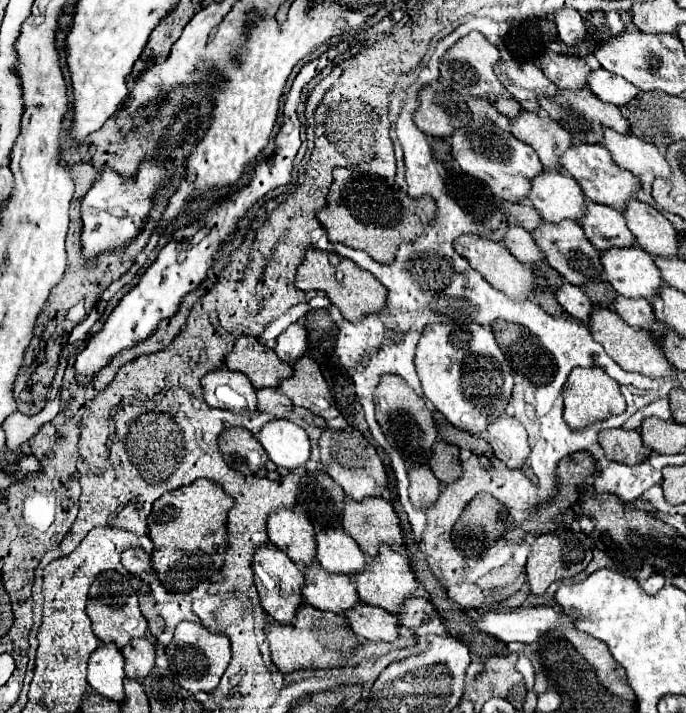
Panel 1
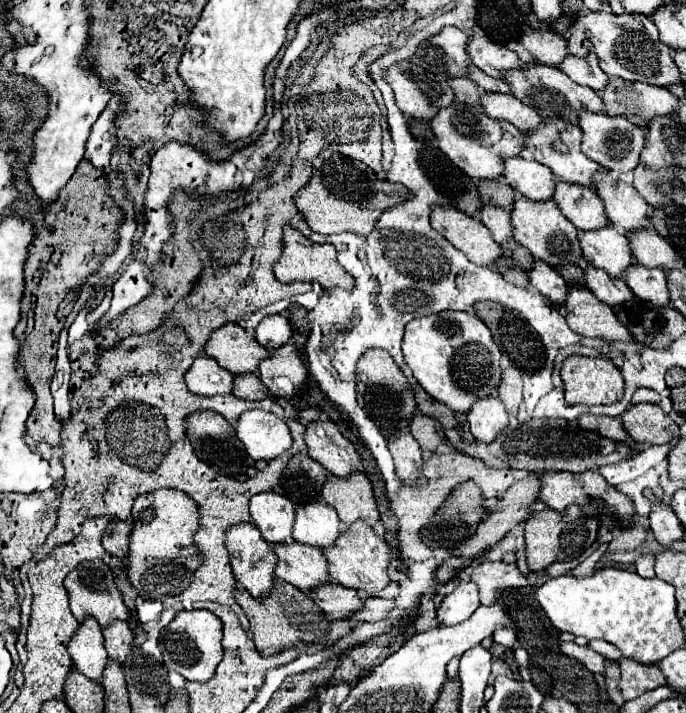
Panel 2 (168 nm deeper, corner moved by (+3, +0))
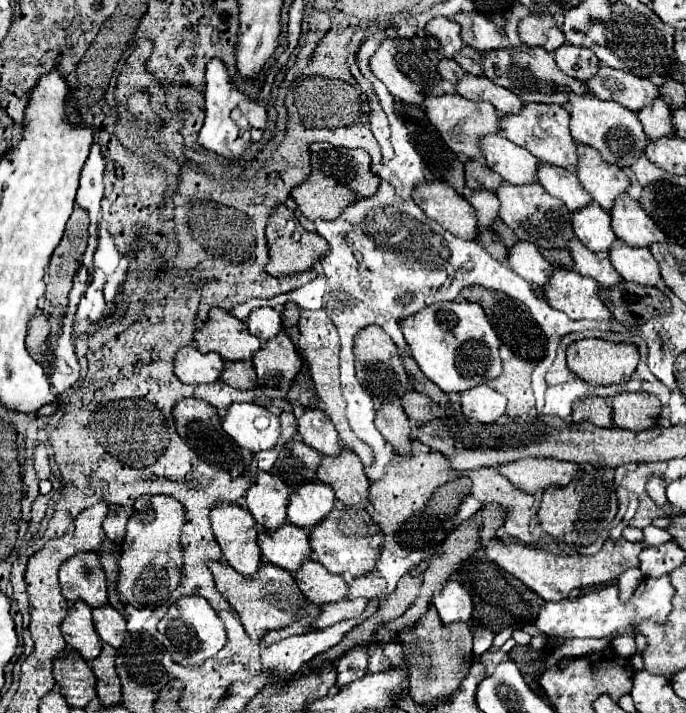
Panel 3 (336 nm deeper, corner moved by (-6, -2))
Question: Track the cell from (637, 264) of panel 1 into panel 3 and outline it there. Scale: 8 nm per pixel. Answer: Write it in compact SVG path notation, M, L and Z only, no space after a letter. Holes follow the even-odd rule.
M597 202L579 212L573 212L573 230L577 238L589 250L593 250L593 254L601 256L607 256L611 252L611 244L617 240L615 230L611 230L611 216L599 208Z

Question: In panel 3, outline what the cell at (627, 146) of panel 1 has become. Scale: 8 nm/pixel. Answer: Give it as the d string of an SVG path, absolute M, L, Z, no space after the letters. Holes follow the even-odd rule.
M569 94L569 104L571 104L571 134L579 144L595 148L601 158L607 164L615 164L619 168L629 168L635 164L641 154L645 154L645 146L649 142L647 134L643 132L643 126L637 118L635 112L627 110L625 106L619 106L617 102L603 102L595 98L593 94L589 96L575 96Z

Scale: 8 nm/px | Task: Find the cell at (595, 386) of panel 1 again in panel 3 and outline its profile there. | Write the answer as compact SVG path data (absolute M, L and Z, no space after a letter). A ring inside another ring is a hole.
M587 338L587 340L577 340L567 348L569 370L591 386L611 386L629 380L637 368L637 362L639 362L639 352L637 346L633 344L611 344L605 340Z

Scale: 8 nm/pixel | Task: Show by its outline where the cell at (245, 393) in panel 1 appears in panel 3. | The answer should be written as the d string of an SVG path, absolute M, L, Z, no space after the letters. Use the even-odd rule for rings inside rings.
M187 346L175 356L175 374L185 384L209 384L219 382L223 372L223 358L217 352L201 354L199 350Z

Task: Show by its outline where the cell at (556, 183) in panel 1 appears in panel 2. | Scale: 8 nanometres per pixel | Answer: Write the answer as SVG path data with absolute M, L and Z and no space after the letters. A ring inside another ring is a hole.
M512 156L504 162L504 178L518 196L530 200L552 200L554 196L554 174L550 168L536 160Z

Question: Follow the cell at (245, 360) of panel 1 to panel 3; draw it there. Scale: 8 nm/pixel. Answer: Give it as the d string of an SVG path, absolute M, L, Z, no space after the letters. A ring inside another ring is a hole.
M221 308L209 312L209 320L195 332L195 342L199 350L217 352L227 362L251 362L261 348L259 338L249 334L247 324Z

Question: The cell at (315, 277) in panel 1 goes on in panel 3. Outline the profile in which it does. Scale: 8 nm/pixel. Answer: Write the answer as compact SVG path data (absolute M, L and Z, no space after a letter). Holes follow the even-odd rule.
M281 204L273 210L273 214L267 222L265 234L267 234L267 242L269 242L269 256L271 256L265 270L271 276L287 276L287 274L295 274L295 272L307 272L315 266L315 262L323 260L329 250L325 238L321 238L317 232L307 232L301 226L301 222L293 214L291 204Z

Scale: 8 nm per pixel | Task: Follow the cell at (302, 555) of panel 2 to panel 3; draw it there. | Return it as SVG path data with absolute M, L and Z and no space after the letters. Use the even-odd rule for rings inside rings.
M289 522L273 532L261 532L259 546L267 562L289 570L291 574L301 570L301 564L313 558L309 534Z

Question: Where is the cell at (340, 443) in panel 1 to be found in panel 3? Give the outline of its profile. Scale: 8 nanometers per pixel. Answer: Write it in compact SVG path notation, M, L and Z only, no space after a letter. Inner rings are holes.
M307 408L297 418L297 430L303 436L303 442L321 454L335 456L335 454L343 452L337 430L335 430L333 422L325 416L323 410L309 410Z

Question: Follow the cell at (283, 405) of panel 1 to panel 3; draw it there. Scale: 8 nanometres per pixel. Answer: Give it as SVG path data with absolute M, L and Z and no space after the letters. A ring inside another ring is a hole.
M227 362L221 382L239 390L253 390L257 388L257 374L251 362Z

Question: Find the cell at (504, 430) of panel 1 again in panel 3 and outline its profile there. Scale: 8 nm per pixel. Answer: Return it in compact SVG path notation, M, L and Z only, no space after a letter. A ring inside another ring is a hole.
M487 384L475 386L461 394L461 410L469 420L491 424L505 416L507 398Z

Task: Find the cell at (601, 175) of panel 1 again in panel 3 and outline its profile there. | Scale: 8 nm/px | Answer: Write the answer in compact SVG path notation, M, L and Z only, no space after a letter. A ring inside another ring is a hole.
M529 102L523 106L523 110L519 114L505 114L501 118L501 132L505 132L505 136L511 142L529 150L541 162L547 162L547 164L553 164L559 168L567 168L567 170L575 170L577 142L575 142L575 138L571 138L569 122L571 122L571 116L567 114L565 108L555 106L555 104L549 106L549 104L531 104Z

